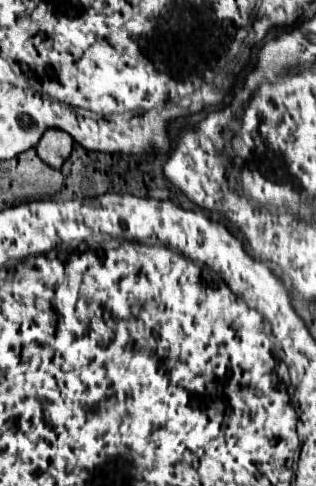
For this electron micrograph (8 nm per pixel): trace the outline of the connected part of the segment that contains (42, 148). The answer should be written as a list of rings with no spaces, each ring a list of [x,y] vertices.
[[[47,129],[35,149],[37,149],[37,155],[47,165],[59,169],[63,165],[63,161],[71,155],[73,137],[69,133],[63,133],[61,129]]]

